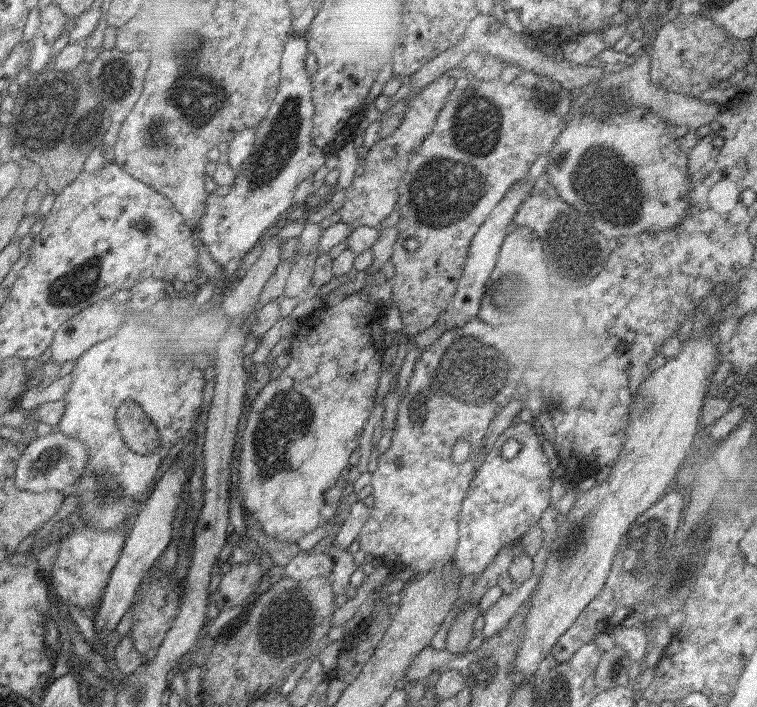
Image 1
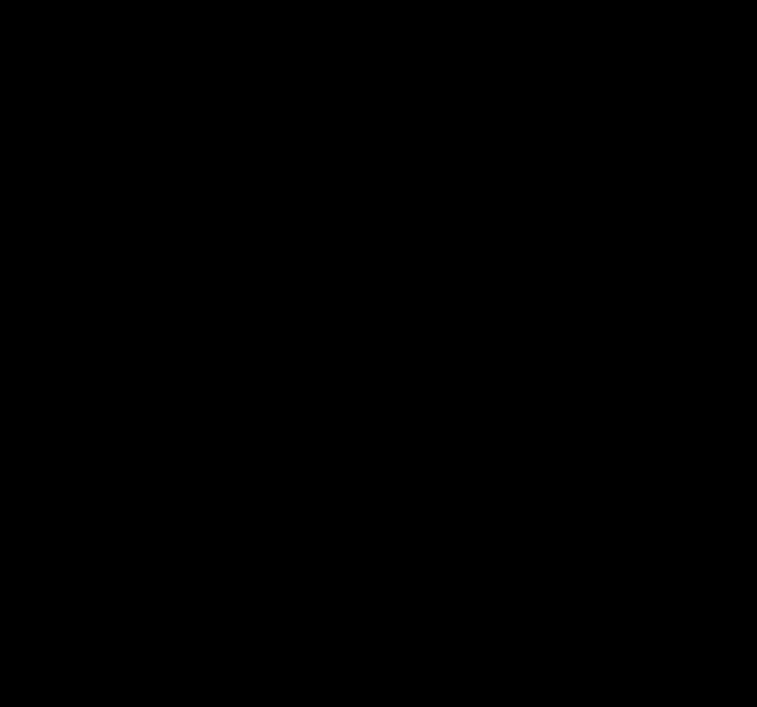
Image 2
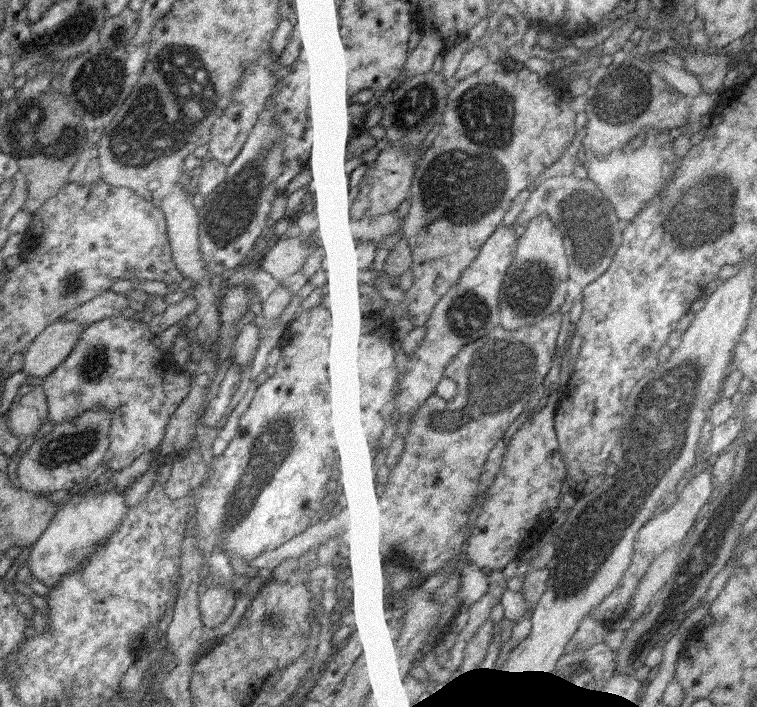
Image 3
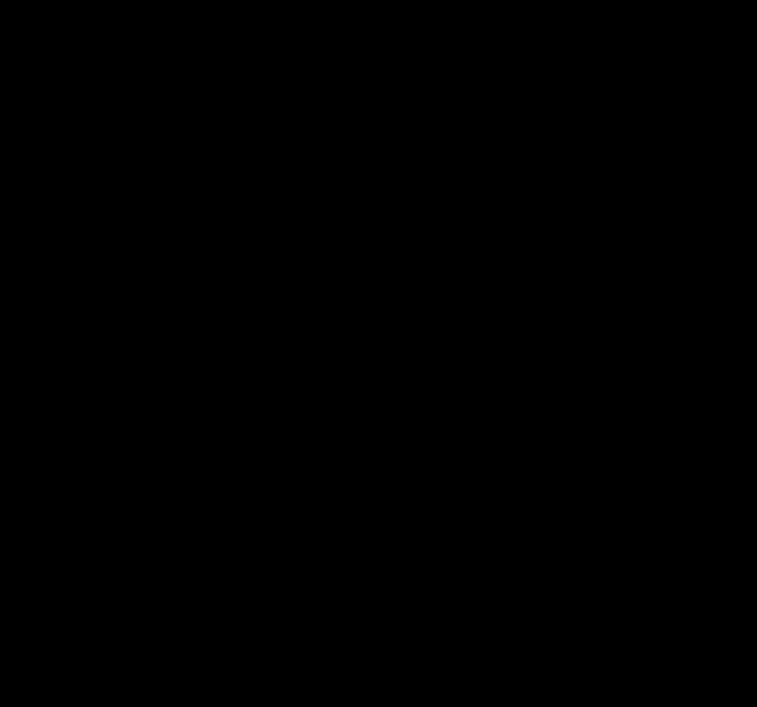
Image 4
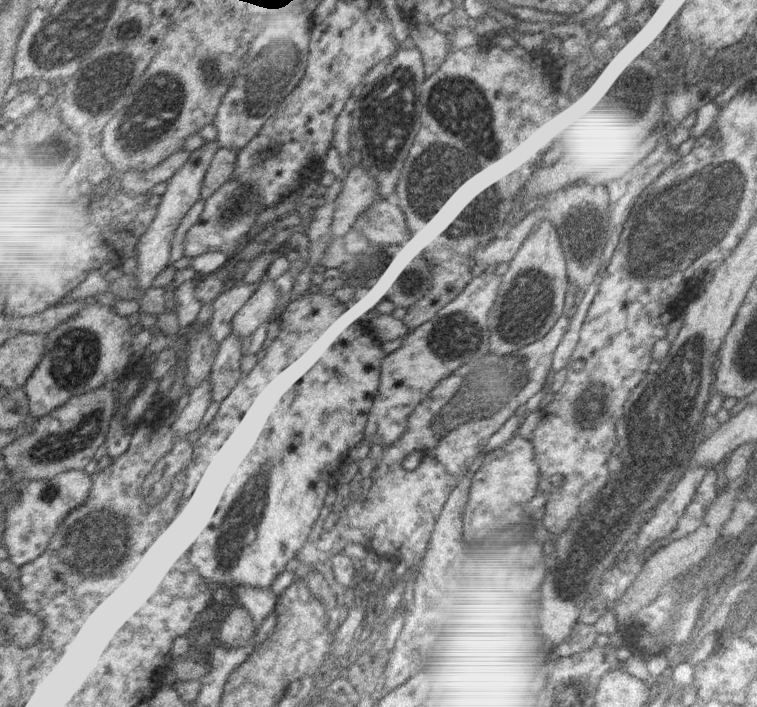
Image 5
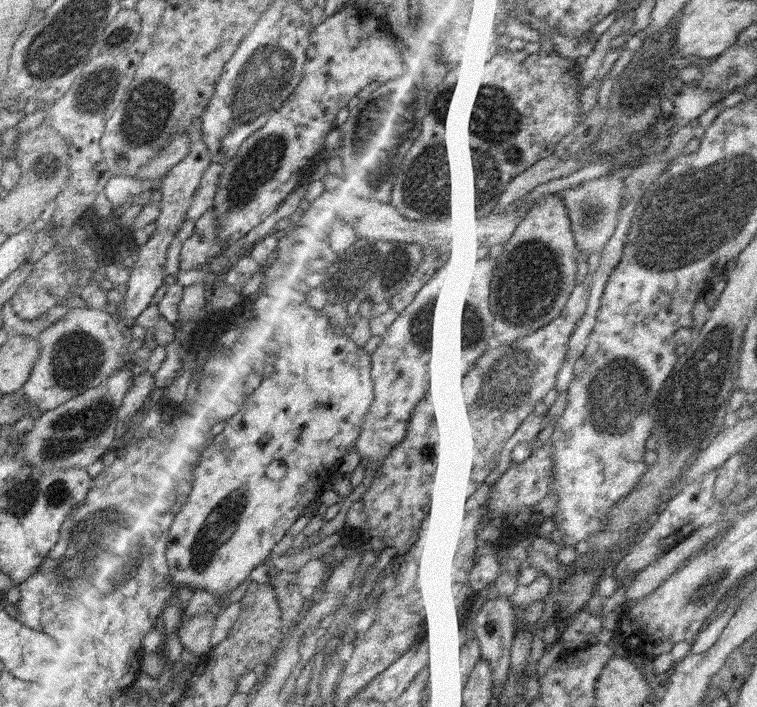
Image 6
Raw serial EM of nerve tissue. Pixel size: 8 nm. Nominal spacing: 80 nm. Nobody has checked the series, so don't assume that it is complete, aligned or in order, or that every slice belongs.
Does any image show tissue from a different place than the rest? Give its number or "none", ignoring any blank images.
none

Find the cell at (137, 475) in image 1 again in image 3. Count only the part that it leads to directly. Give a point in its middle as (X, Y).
(116, 365)

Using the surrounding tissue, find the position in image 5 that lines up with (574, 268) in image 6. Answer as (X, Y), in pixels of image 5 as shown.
(566, 290)

